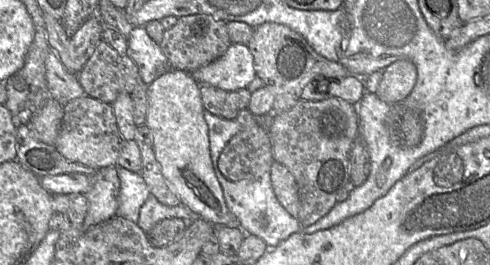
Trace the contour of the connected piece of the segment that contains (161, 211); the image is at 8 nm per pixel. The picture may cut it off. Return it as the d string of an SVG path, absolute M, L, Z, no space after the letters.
M150 193L140 209L137 225L146 233L158 222L169 218L195 221L199 216L182 204L174 207L163 205Z

